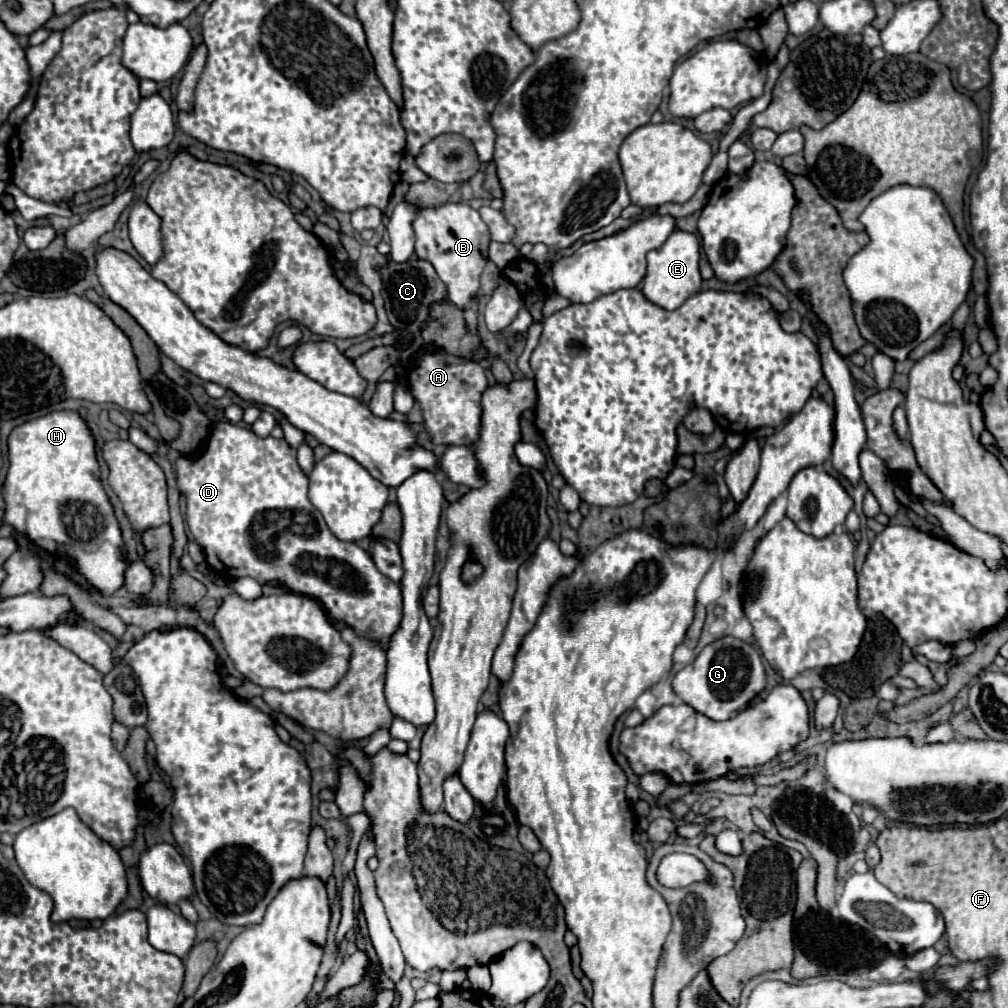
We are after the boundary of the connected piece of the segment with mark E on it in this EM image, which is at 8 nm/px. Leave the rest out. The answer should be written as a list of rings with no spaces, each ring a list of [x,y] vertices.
[[[674,230],[666,244],[658,250],[646,254],[646,276],[642,280],[642,294],[652,304],[658,304],[664,310],[676,310],[684,300],[700,290],[702,276],[698,270],[700,260],[700,244],[694,234],[684,230]]]

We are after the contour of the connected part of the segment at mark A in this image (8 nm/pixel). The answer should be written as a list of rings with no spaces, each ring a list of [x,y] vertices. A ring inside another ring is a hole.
[[[444,350],[424,354],[408,368],[408,390],[422,410],[422,424],[434,444],[468,446],[480,432],[480,394],[488,386],[484,368],[468,358],[452,356]]]

